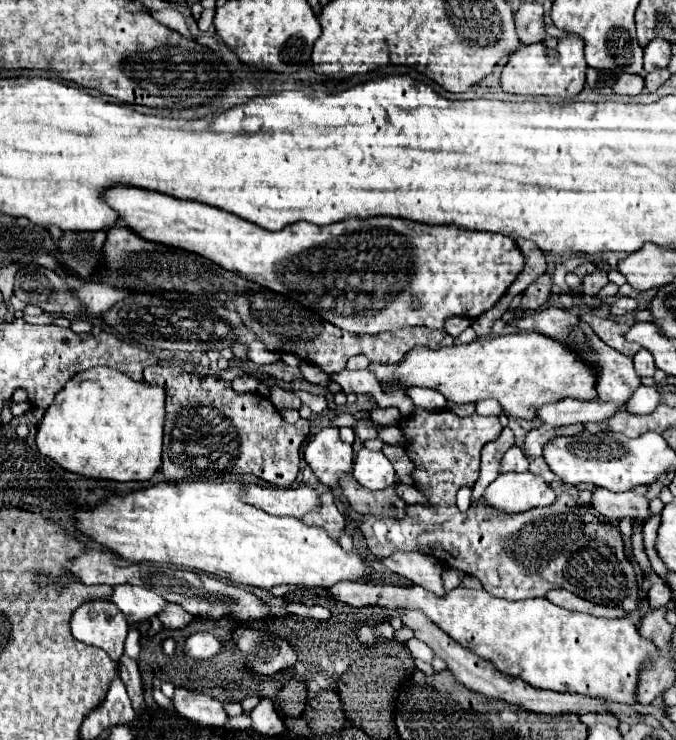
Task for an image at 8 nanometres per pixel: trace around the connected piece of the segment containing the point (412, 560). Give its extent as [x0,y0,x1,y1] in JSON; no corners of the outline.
[383,552,445,596]

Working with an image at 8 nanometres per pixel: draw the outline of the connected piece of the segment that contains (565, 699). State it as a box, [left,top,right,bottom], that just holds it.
[401,610,611,716]

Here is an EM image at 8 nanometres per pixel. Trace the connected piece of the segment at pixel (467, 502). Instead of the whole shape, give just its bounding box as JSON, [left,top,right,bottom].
[457,486,471,512]

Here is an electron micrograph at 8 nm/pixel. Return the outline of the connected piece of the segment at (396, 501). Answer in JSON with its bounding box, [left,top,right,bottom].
[339,476,407,518]

